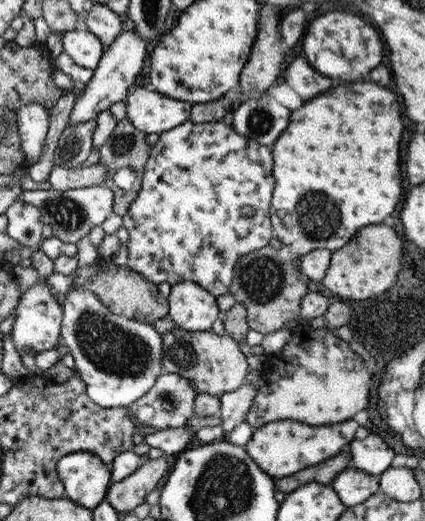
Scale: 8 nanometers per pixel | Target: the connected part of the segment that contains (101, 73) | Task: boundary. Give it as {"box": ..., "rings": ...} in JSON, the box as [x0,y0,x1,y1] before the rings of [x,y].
{"box":[65,29,147,129],"rings":[[[133,29],[119,32],[113,42],[104,49],[95,70],[92,70],[92,77],[82,86],[82,93],[76,97],[65,129],[96,118],[107,110],[109,105],[126,97],[143,65],[146,45],[147,41],[143,41]]]}

